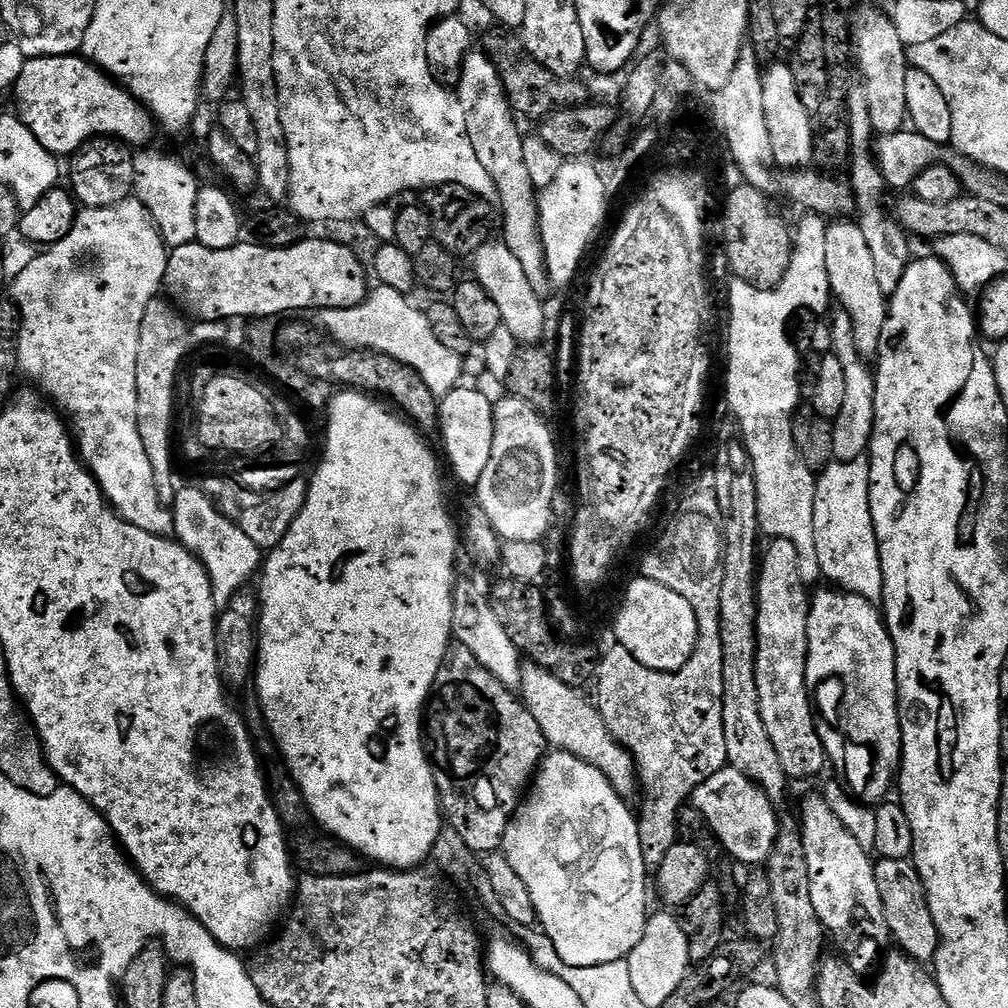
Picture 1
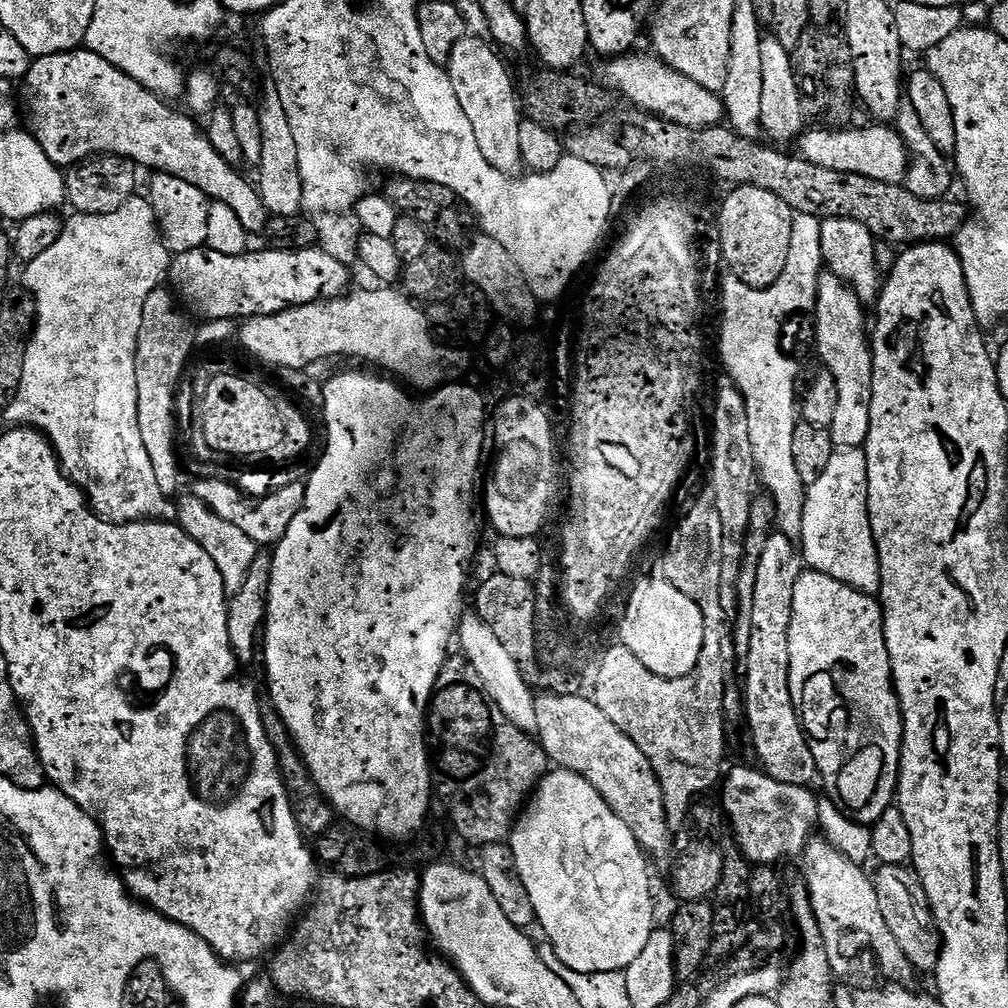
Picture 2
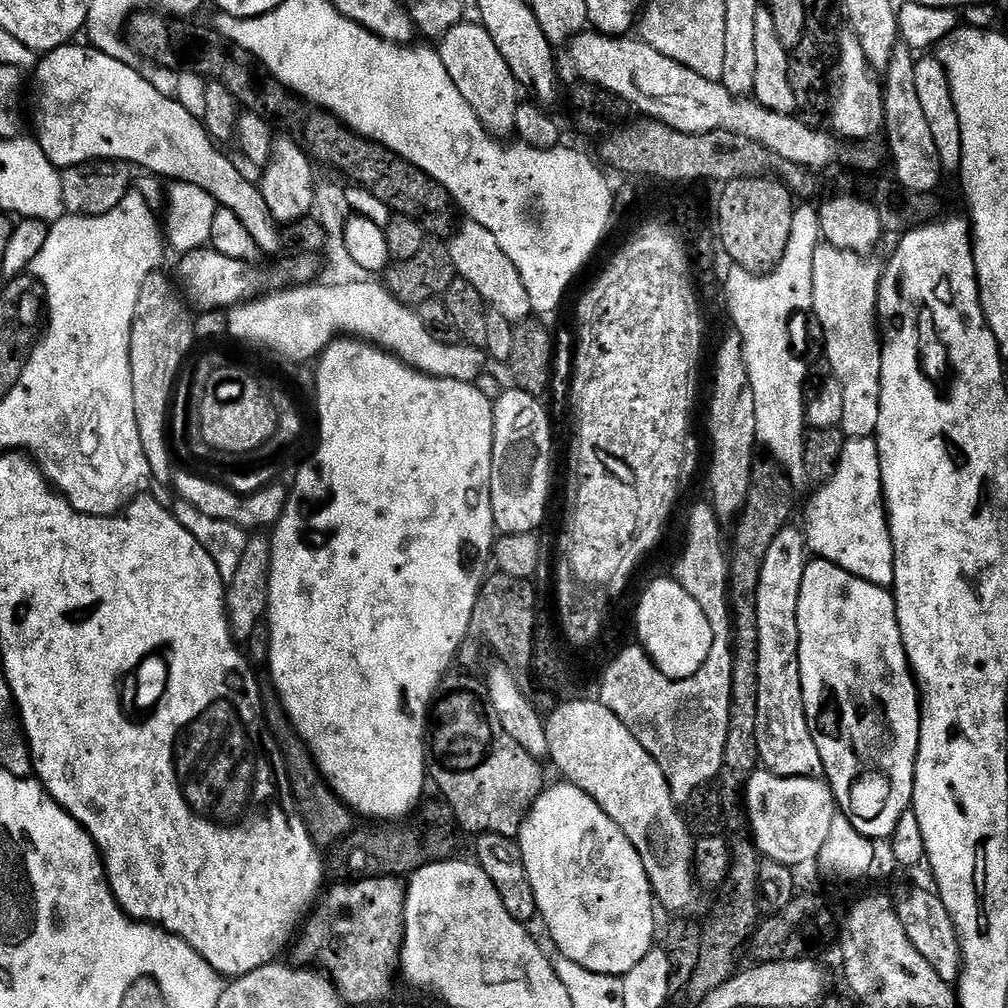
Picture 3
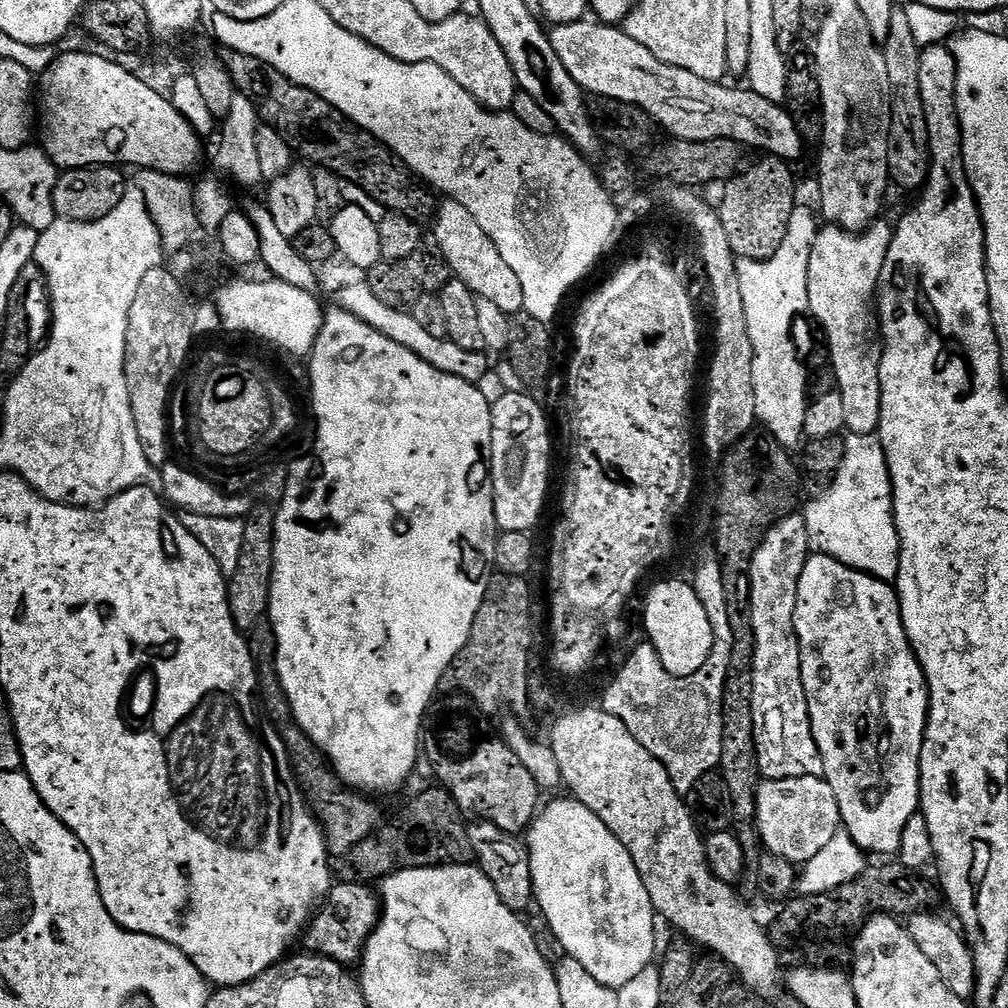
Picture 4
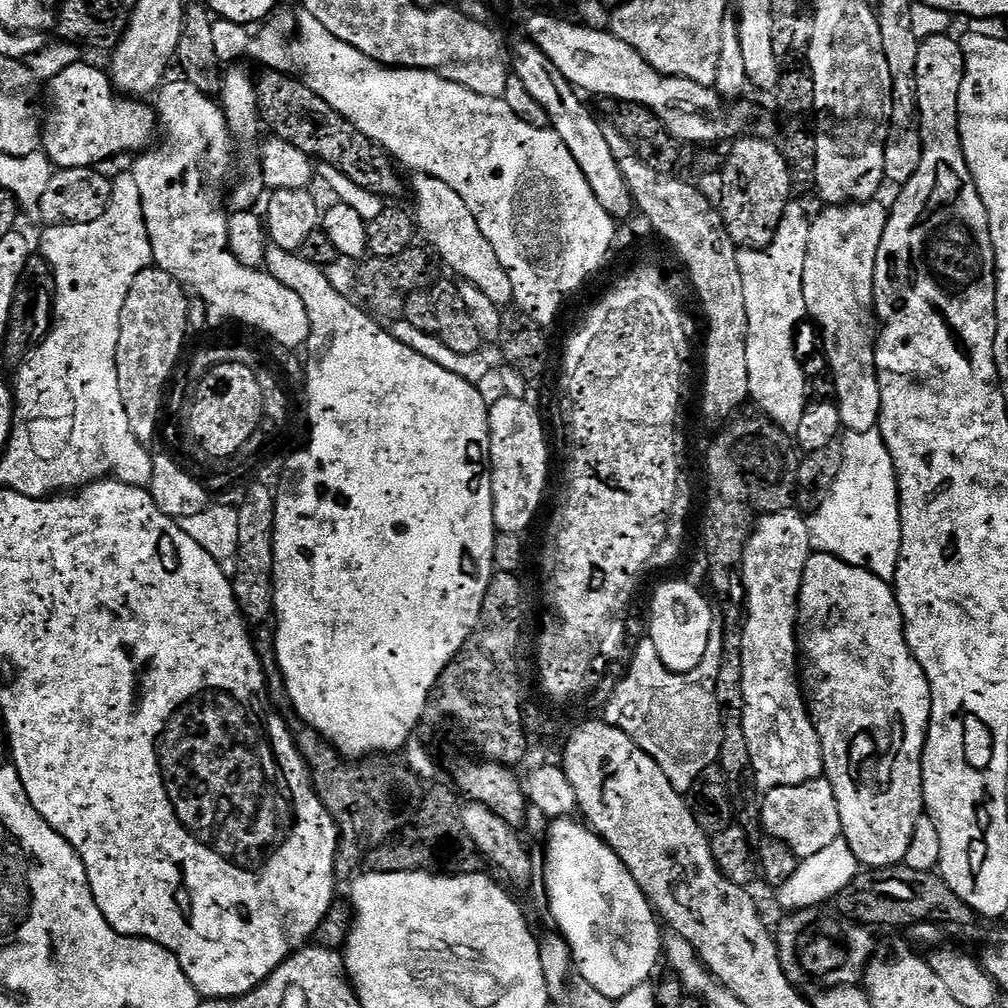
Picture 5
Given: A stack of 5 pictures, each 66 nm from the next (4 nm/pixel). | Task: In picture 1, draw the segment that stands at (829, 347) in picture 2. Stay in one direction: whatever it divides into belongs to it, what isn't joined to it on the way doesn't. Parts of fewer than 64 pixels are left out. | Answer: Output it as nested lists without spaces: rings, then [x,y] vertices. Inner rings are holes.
[[[843,310],[837,311],[832,320],[832,346],[845,370],[846,398],[843,399],[842,410],[832,420],[834,430],[834,457],[837,461],[859,460],[868,451],[868,444],[872,440],[872,427],[874,426],[874,394],[876,393],[876,377],[869,361],[861,356],[858,346],[854,342],[854,326],[850,314]]]

